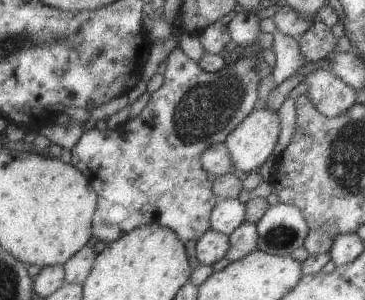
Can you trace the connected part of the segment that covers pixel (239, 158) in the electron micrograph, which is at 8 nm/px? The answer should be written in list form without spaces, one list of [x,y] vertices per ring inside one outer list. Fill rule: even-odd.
[[[271,108],[252,110],[229,135],[225,147],[236,174],[245,176],[256,170],[269,157],[279,133],[279,117]]]

